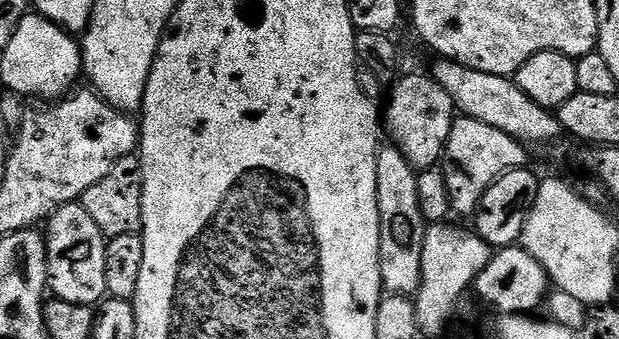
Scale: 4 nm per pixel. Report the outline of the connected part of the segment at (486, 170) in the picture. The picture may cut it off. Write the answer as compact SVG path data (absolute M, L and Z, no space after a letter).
M458 115L451 126L451 134L447 138L445 155L440 161L441 172L447 178L447 194L449 206L454 213L472 217L481 204L483 194L505 172L513 168L526 167L526 145L520 140L487 126L487 122L479 122L470 116Z

